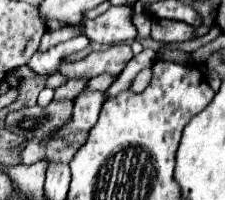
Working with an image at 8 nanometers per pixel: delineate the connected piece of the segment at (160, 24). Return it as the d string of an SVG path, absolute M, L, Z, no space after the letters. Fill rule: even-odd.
M152 21L150 37L154 41L174 43L174 41L188 41L192 37L192 31L194 27L180 21Z

